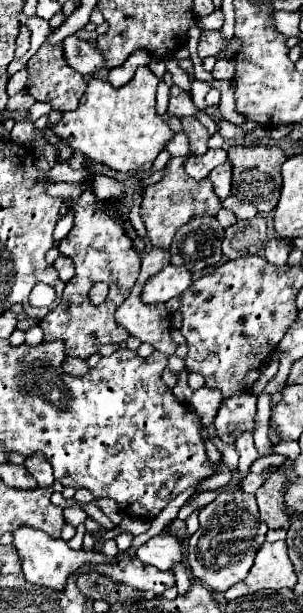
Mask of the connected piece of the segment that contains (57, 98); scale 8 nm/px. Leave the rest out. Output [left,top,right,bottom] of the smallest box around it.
[27,43,85,111]

